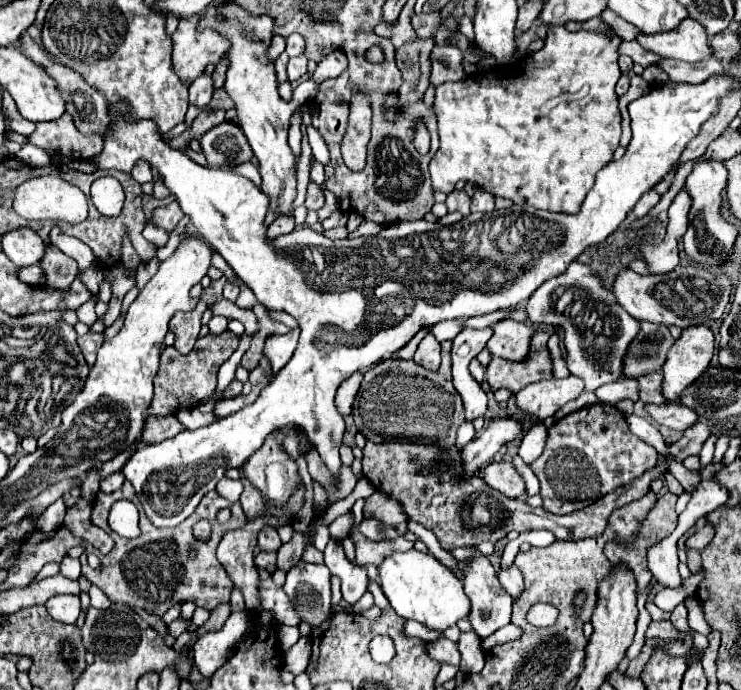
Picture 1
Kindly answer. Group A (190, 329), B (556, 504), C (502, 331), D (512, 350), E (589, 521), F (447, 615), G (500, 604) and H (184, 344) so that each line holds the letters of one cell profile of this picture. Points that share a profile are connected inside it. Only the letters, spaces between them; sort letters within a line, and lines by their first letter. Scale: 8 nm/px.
A H
B
C D
E
F
G

